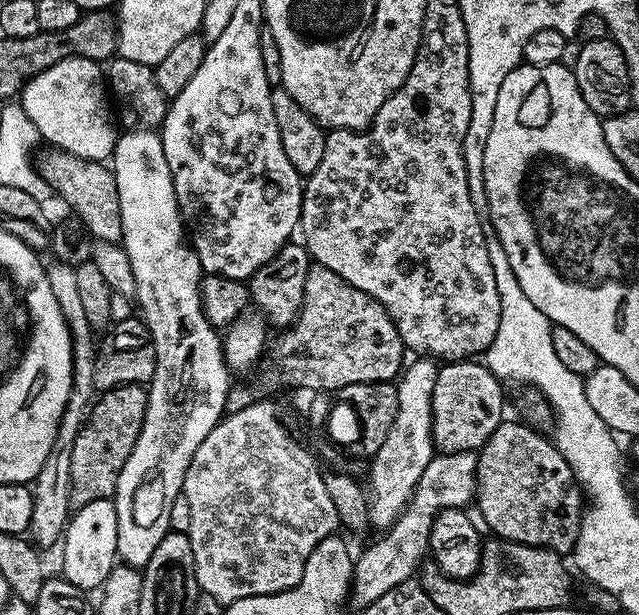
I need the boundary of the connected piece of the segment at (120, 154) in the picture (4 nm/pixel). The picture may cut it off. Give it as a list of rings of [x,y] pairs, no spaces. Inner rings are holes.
[[[126,129],[118,136],[118,144],[114,146],[112,156],[112,170],[116,177],[116,193],[120,193],[120,225],[122,226],[122,241],[120,246],[128,253],[128,261],[132,263],[132,277],[136,277],[136,303],[142,306],[140,318],[146,324],[153,339],[156,355],[156,369],[151,377],[146,392],[146,412],[144,413],[144,425],[128,461],[124,461],[124,469],[120,469],[120,477],[116,481],[116,489],[113,493],[114,508],[116,509],[116,525],[118,526],[119,538],[126,535],[138,535],[142,531],[142,547],[144,551],[134,552],[132,548],[123,546],[120,551],[120,559],[125,566],[145,568],[150,555],[156,553],[156,545],[170,531],[170,514],[172,513],[172,501],[175,495],[181,495],[184,477],[188,473],[188,465],[192,465],[192,457],[196,457],[196,449],[200,449],[200,441],[212,433],[212,429],[224,417],[226,411],[226,398],[232,386],[232,372],[226,365],[226,354],[222,352],[222,335],[210,324],[208,317],[204,317],[202,308],[202,281],[204,272],[198,254],[194,252],[193,246],[188,242],[187,232],[184,230],[182,214],[176,201],[176,193],[172,185],[172,173],[168,169],[168,157],[164,157],[164,145],[161,134],[154,129]]]

